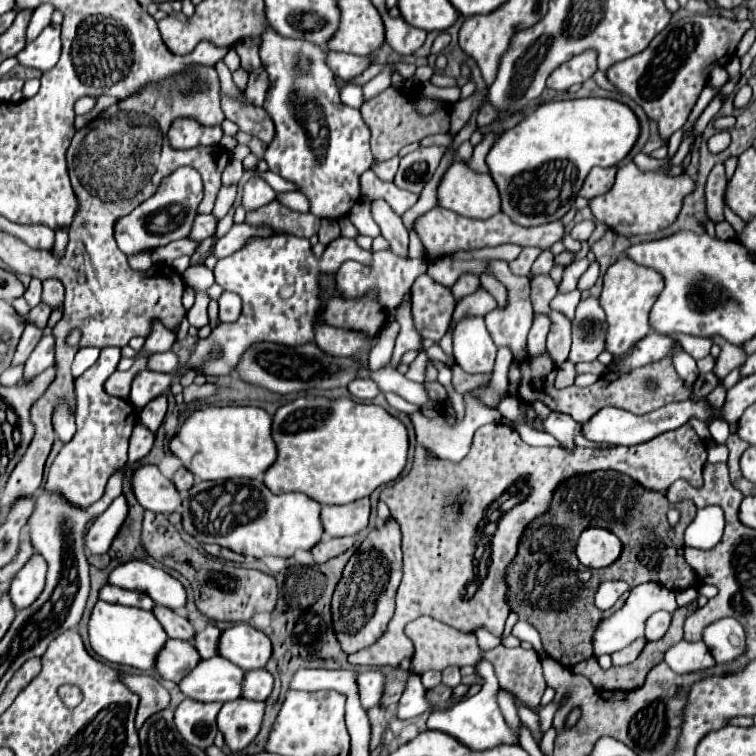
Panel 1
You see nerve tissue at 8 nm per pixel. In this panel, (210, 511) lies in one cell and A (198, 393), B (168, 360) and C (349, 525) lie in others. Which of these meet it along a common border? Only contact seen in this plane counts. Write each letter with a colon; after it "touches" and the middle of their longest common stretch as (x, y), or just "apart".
A: apart
B: apart
C: touches (321, 521)

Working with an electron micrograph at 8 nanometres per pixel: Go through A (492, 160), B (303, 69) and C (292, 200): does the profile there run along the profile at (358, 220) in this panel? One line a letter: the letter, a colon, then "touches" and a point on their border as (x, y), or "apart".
A: apart
B: touches (351, 206)
C: apart

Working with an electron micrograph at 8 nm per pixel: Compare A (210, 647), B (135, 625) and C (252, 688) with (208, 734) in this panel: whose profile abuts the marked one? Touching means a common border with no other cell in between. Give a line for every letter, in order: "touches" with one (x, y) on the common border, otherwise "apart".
A: apart
B: apart
C: apart

